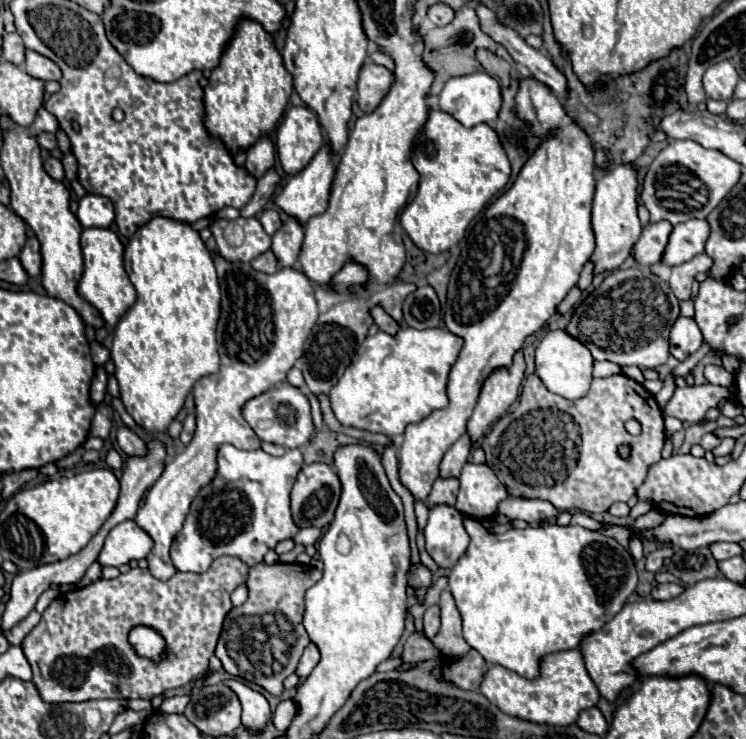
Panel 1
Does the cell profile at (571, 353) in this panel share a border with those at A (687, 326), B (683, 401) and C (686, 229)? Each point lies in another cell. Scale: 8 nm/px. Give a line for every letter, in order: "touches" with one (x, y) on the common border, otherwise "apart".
A: apart
B: apart
C: apart

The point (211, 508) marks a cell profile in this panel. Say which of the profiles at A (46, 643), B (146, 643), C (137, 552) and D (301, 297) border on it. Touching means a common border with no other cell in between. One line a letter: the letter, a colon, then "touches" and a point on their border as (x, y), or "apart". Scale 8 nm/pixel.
A: touches (213, 561)
B: apart
C: apart
D: touches (200, 490)

